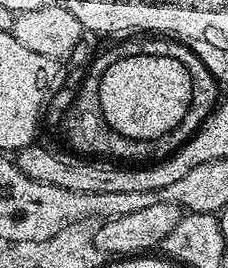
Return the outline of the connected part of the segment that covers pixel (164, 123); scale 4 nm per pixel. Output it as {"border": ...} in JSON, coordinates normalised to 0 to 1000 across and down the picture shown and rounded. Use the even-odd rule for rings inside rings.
{"border":[[[544,220],[439,280],[447,422],[469,455],[509,459],[509,478],[561,489],[561,504],[702,504],[702,489],[737,489],[737,474],[807,429],[807,399],[838,388],[833,280],[807,280],[807,250],[754,235],[754,220]]]}

